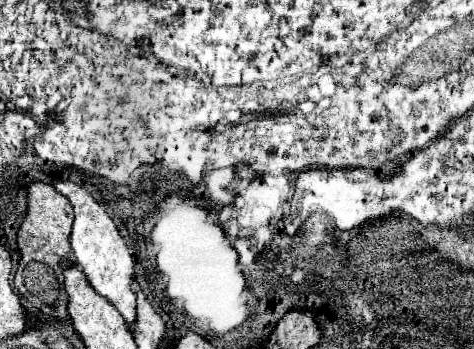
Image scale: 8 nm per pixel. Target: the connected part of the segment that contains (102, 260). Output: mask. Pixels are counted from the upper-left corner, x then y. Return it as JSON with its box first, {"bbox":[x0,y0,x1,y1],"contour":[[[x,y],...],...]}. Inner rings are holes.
{"bbox":[54,182,136,330],"contour":[[[56,182],[54,188],[60,190],[74,206],[76,220],[74,220],[74,228],[72,228],[72,236],[70,236],[72,260],[82,268],[82,272],[86,274],[92,288],[100,296],[108,298],[108,302],[122,314],[128,328],[132,330],[132,326],[136,322],[136,294],[132,292],[134,260],[130,256],[128,246],[124,244],[124,238],[120,236],[116,224],[106,214],[106,210],[82,186],[78,186],[74,182]]]}

